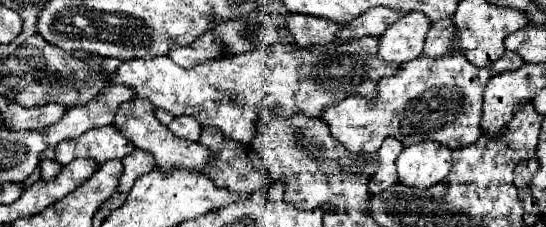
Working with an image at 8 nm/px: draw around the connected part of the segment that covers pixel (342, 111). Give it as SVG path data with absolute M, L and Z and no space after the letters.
M461 52L445 54L439 60L427 60L425 56L419 56L419 60L409 60L407 64L401 64L401 70L391 78L381 78L377 82L377 94L371 102L367 102L361 94L349 96L341 100L335 106L325 106L321 112L321 120L329 126L331 136L341 142L349 152L377 152L385 138L395 136L403 146L413 146L425 140L439 142L451 150L471 146L481 134L479 134L479 120L481 120L481 106L483 106L483 88L489 82L491 76L517 70L525 62L515 52L505 52L501 60L497 60L493 66L477 68L473 66Z

